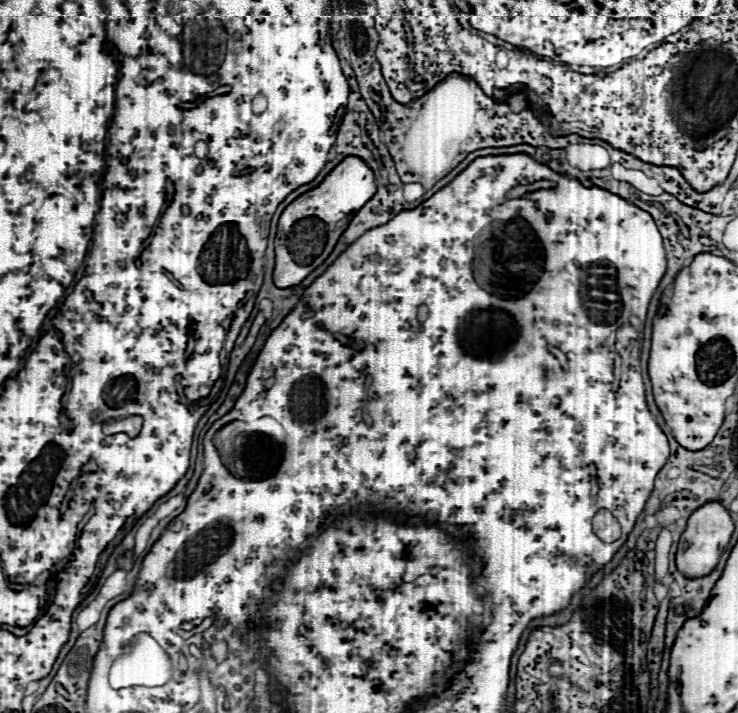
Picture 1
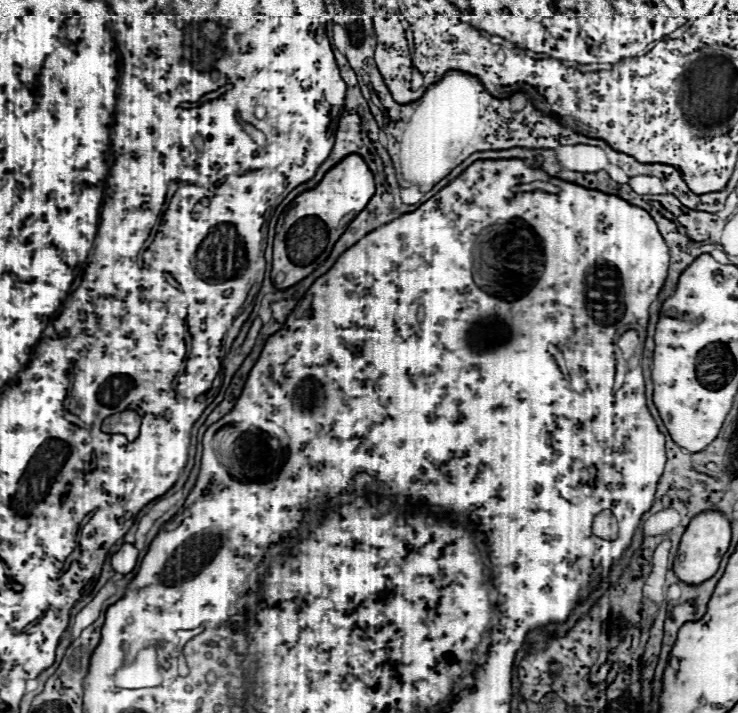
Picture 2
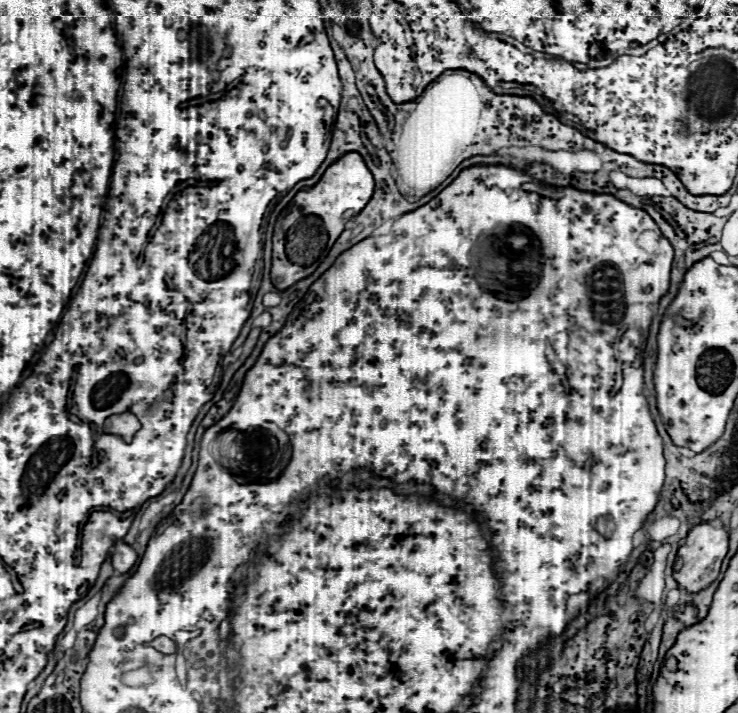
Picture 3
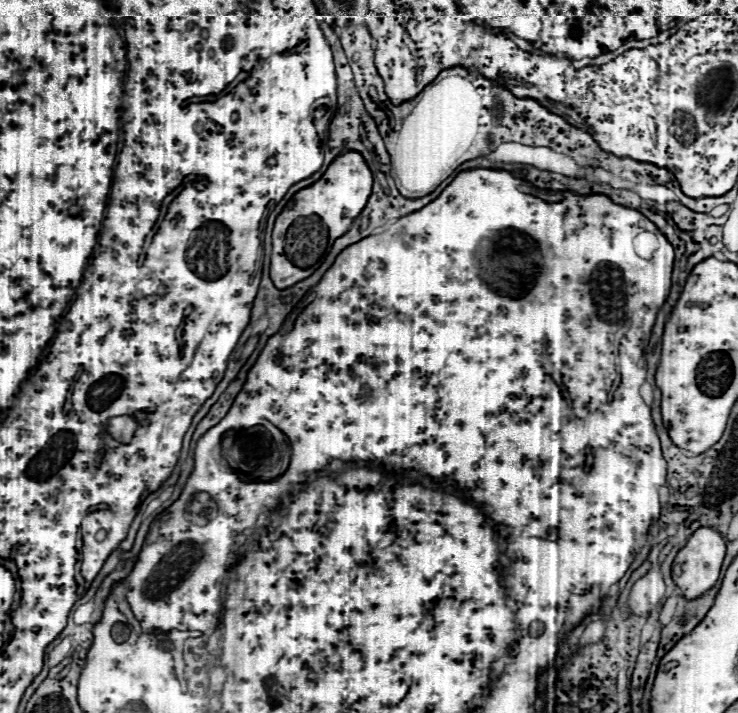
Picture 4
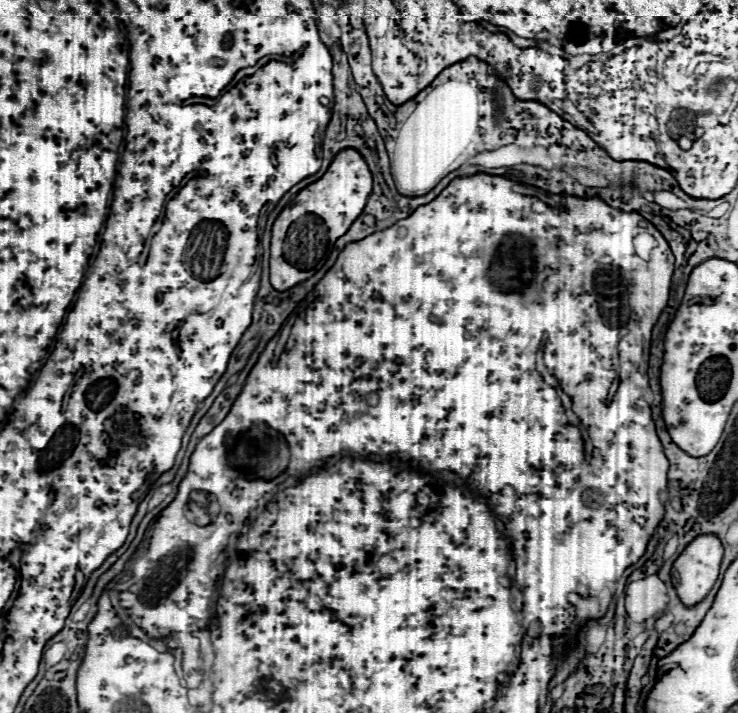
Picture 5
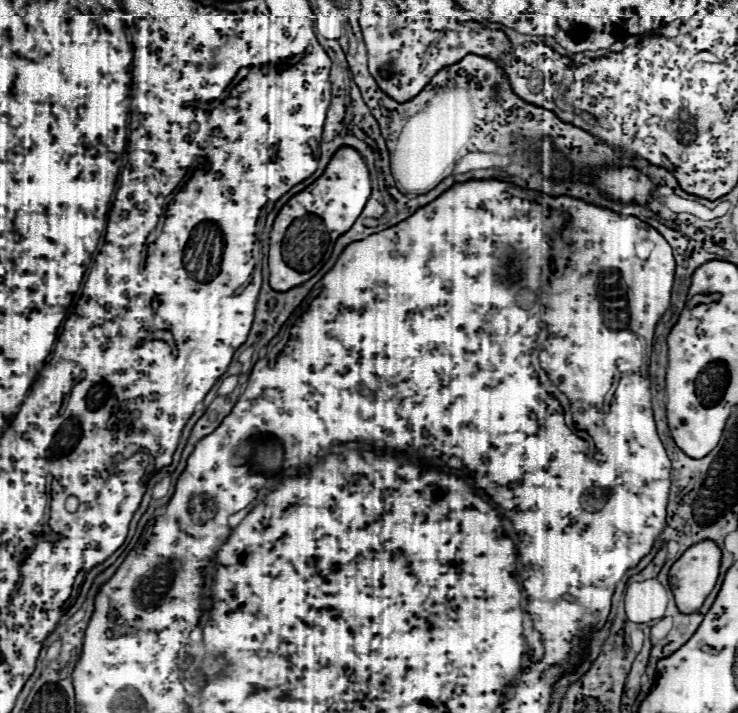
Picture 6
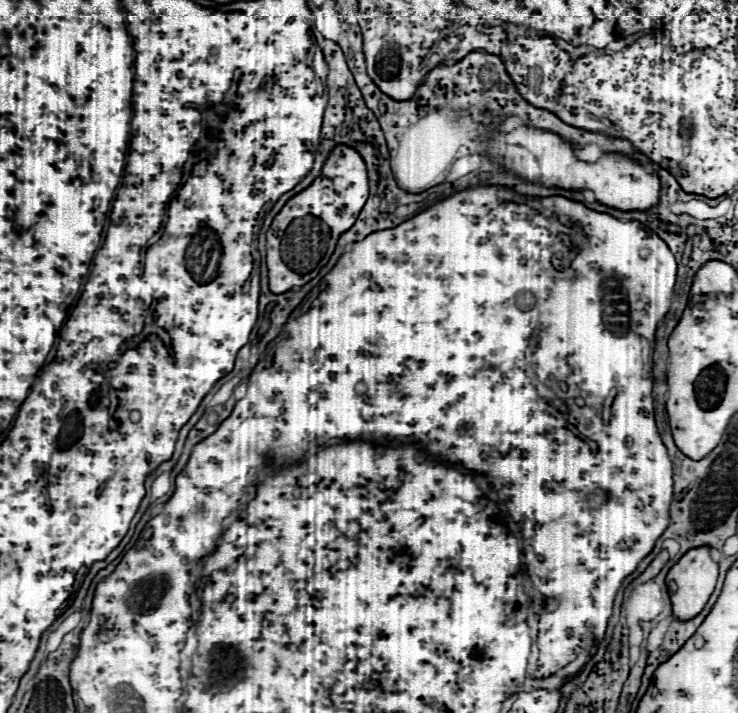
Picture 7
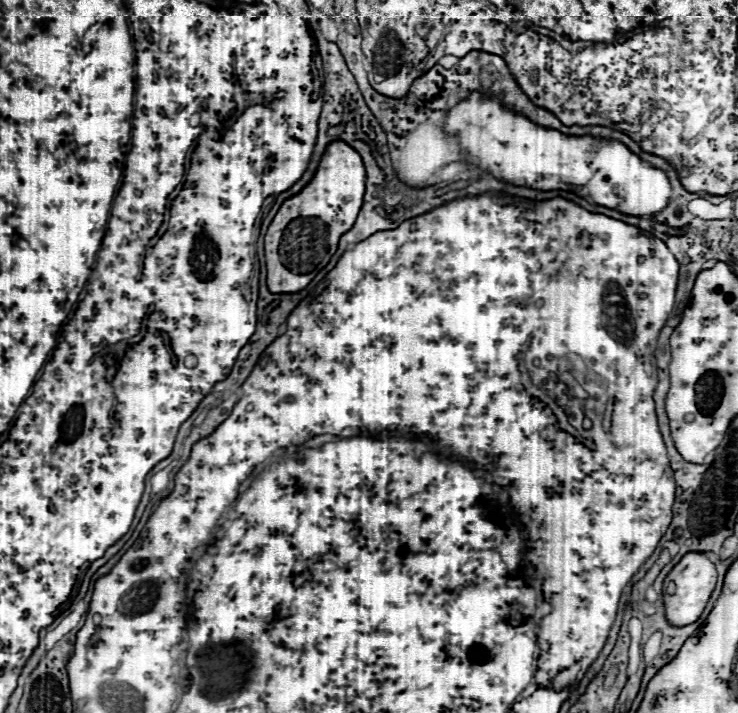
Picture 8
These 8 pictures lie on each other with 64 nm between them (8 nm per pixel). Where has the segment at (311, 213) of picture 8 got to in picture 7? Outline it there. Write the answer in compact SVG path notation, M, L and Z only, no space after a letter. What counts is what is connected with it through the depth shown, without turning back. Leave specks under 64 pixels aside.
M338 144L324 162L320 176L306 190L284 204L266 232L270 290L274 294L282 294L310 282L330 260L340 234L352 228L366 198L368 176L362 156L346 144Z

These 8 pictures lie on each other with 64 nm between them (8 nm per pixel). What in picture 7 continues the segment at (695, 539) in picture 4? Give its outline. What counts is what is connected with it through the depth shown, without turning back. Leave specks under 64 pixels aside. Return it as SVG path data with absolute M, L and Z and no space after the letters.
M700 546L688 550L668 572L666 584L670 588L670 602L672 602L672 616L676 620L692 620L692 616L698 616L708 602L710 594L714 592L718 578L718 564L710 558L710 548Z

